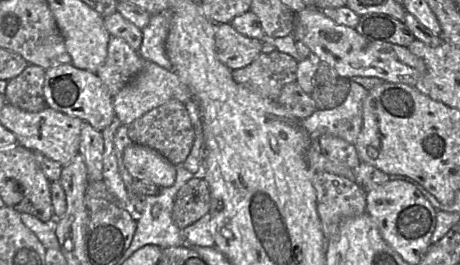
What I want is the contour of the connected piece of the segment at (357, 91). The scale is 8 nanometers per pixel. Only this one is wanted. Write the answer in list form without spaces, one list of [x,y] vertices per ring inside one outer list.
[[[355,81],[350,83],[346,100],[338,107],[318,110],[301,120],[301,124],[313,140],[328,134],[355,144],[363,124],[363,102],[369,91]]]

